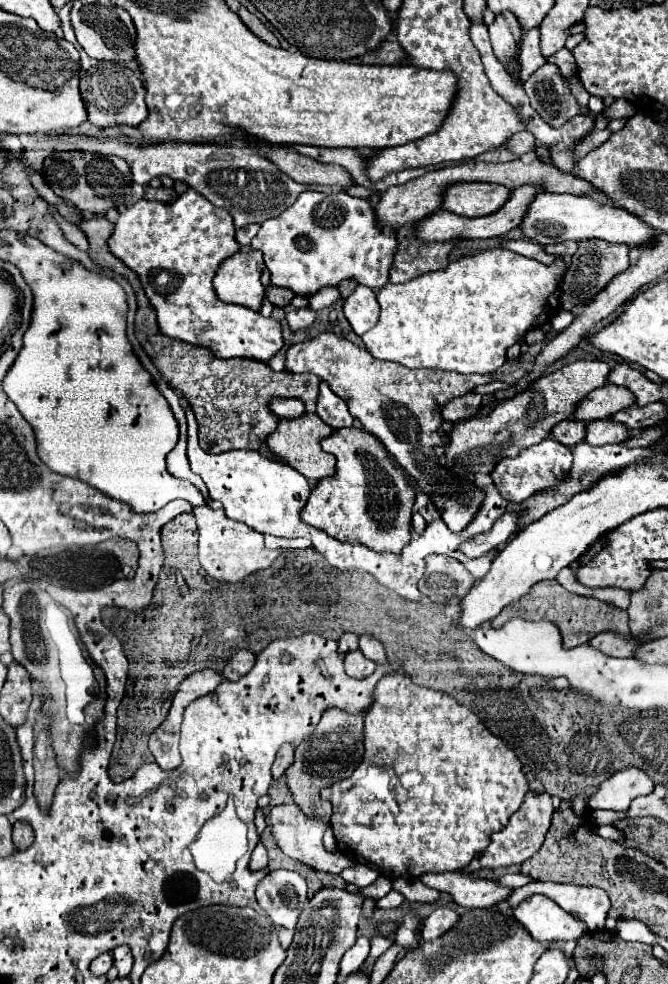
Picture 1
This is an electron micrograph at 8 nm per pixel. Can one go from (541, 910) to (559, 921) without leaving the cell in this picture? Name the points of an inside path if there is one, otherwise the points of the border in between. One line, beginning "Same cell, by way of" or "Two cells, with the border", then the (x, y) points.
Same cell, by way of (550, 912)

